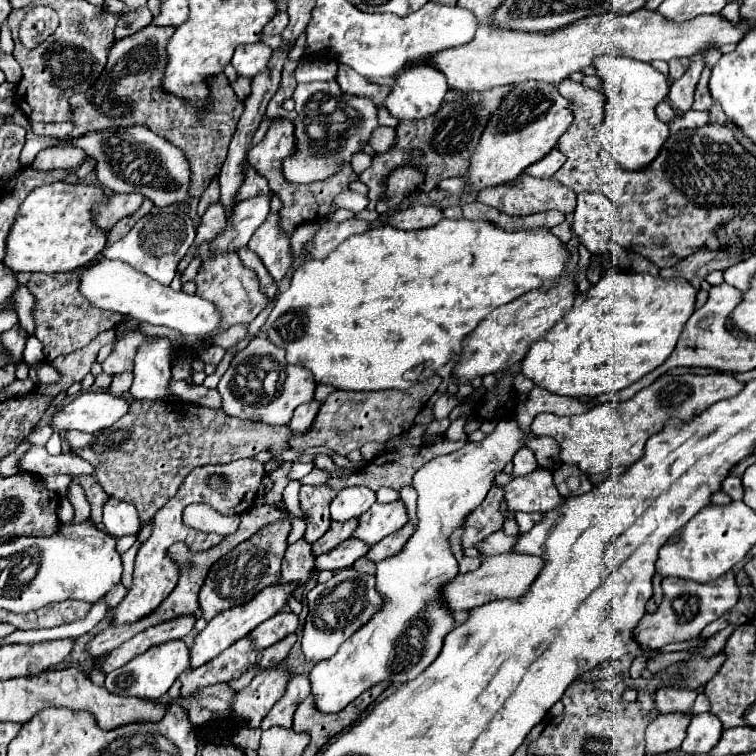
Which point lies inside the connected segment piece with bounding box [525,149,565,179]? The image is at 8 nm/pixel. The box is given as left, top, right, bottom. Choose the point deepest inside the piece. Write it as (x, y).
(548, 165)

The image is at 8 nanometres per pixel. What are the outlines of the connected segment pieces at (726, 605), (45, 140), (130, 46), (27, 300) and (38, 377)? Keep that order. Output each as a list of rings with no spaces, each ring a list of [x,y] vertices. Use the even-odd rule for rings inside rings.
[[[733,571],[725,573],[723,577],[707,583],[707,585],[695,583],[695,581],[683,581],[683,579],[675,579],[675,577],[665,577],[661,581],[661,585],[663,585],[665,597],[663,597],[659,609],[655,613],[647,613],[635,629],[637,643],[651,647],[651,649],[659,649],[669,643],[679,643],[679,641],[699,637],[699,633],[705,625],[709,625],[711,621],[721,617],[725,611],[729,611],[739,599],[739,587],[737,587]]]
[[[27,131],[27,143],[21,151],[21,165],[29,167],[39,151],[43,151],[47,147],[57,147],[57,145],[59,145],[57,137],[39,137],[39,135],[33,135],[31,131]]]
[[[147,25],[145,29],[141,29],[141,31],[137,31],[137,33],[133,33],[133,35],[129,35],[129,37],[123,37],[123,39],[117,39],[115,43],[113,43],[113,47],[111,47],[111,51],[109,51],[109,55],[107,55],[107,65],[105,65],[105,69],[103,69],[103,73],[99,75],[99,81],[95,81],[95,85],[91,85],[91,89],[87,89],[87,91],[83,91],[83,93],[77,93],[75,97],[71,97],[71,101],[69,101],[69,105],[71,105],[71,111],[73,111],[73,117],[71,117],[71,123],[73,123],[73,131],[71,131],[71,137],[81,137],[81,135],[85,135],[85,133],[89,133],[89,131],[99,131],[99,129],[107,129],[107,127],[131,127],[131,125],[147,125],[153,133],[157,133],[157,135],[161,135],[161,137],[165,137],[169,143],[173,143],[175,147],[179,147],[183,153],[185,153],[185,157],[187,157],[187,161],[191,163],[191,173],[193,173],[193,177],[191,177],[191,195],[193,197],[201,197],[201,193],[211,185],[211,181],[219,175],[219,169],[221,169],[221,165],[223,165],[223,161],[225,161],[225,157],[227,157],[227,149],[229,149],[229,141],[231,141],[231,137],[233,137],[233,133],[235,133],[235,127],[237,127],[237,121],[239,121],[239,117],[241,117],[241,113],[243,113],[243,103],[235,97],[235,93],[233,93],[233,89],[229,87],[229,81],[227,81],[227,77],[225,75],[217,75],[215,79],[211,79],[211,101],[215,103],[213,105],[213,111],[211,113],[205,113],[205,117],[203,117],[203,113],[197,113],[197,109],[193,109],[187,101],[181,101],[181,99],[177,99],[177,97],[173,97],[173,95],[169,95],[169,93],[163,93],[161,89],[159,89],[159,83],[161,83],[161,79],[163,79],[163,73],[165,73],[165,67],[167,67],[167,53],[165,53],[165,45],[167,45],[167,41],[169,41],[169,37],[171,37],[171,33],[175,31],[175,27],[155,27],[155,25]]]
[[[17,287],[15,293],[7,299],[7,305],[15,307],[15,311],[17,311],[19,319],[21,319],[21,327],[29,335],[33,335],[33,331],[35,331],[35,323],[33,323],[33,315],[31,315],[33,303],[35,303],[35,297],[29,293],[27,287]]]
[[[37,363],[37,365],[31,365],[29,377],[35,383],[51,383],[51,381],[59,379],[59,371],[55,371],[49,363]]]

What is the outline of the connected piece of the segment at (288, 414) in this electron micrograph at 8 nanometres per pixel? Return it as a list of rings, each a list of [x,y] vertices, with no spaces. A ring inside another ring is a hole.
[[[255,337],[247,345],[247,349],[243,349],[231,361],[217,389],[223,399],[221,407],[225,409],[227,415],[251,421],[263,421],[267,425],[287,425],[293,417],[295,405],[313,399],[315,381],[309,369],[285,361],[285,349],[273,345],[269,339]]]

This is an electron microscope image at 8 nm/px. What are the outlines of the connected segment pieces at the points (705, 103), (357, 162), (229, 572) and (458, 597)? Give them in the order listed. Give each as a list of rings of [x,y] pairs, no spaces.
[[[705,69],[699,77],[699,83],[697,83],[697,89],[695,89],[695,101],[693,101],[693,109],[697,111],[705,111],[713,105],[713,99],[711,99],[711,93],[709,93],[709,87],[707,87],[707,81],[709,81],[709,73],[711,69]]]
[[[355,153],[355,155],[353,155],[351,167],[353,167],[353,171],[355,171],[357,175],[361,175],[369,165],[371,165],[371,157],[369,157],[367,153]]]
[[[287,515],[283,521],[275,521],[271,525],[265,525],[261,531],[257,531],[253,537],[249,537],[247,541],[243,541],[241,545],[231,549],[225,557],[221,557],[221,561],[217,561],[209,569],[207,581],[199,593],[201,615],[205,621],[211,621],[221,611],[249,603],[265,587],[273,585],[279,579],[289,531],[291,531],[291,517]]]
[[[503,553],[497,557],[487,557],[483,559],[481,567],[465,573],[465,575],[455,575],[453,581],[445,583],[441,589],[443,605],[447,605],[449,611],[463,611],[463,609],[473,609],[483,603],[495,601],[495,599],[505,599],[505,597],[521,597],[527,593],[539,571],[543,569],[543,561],[533,555],[517,555],[517,553]]]

